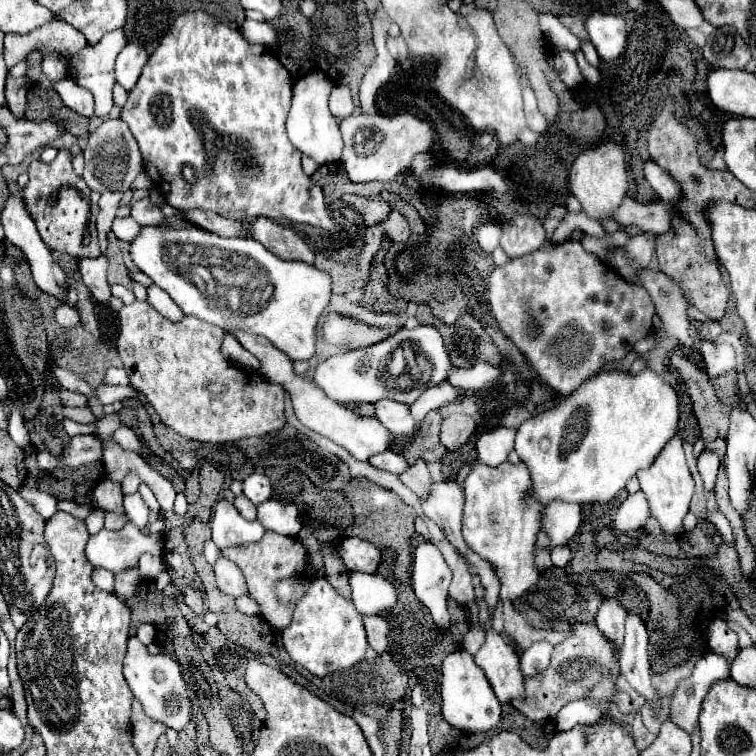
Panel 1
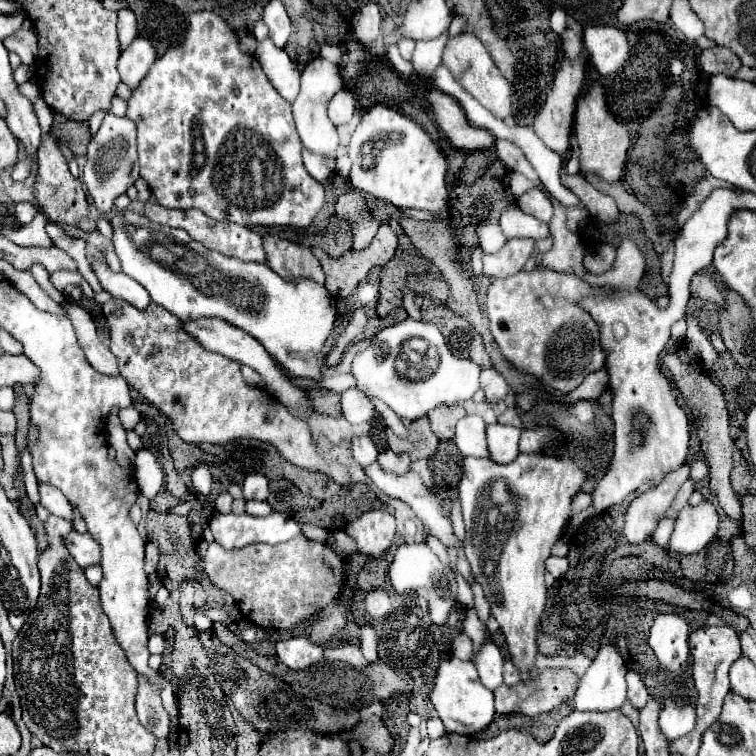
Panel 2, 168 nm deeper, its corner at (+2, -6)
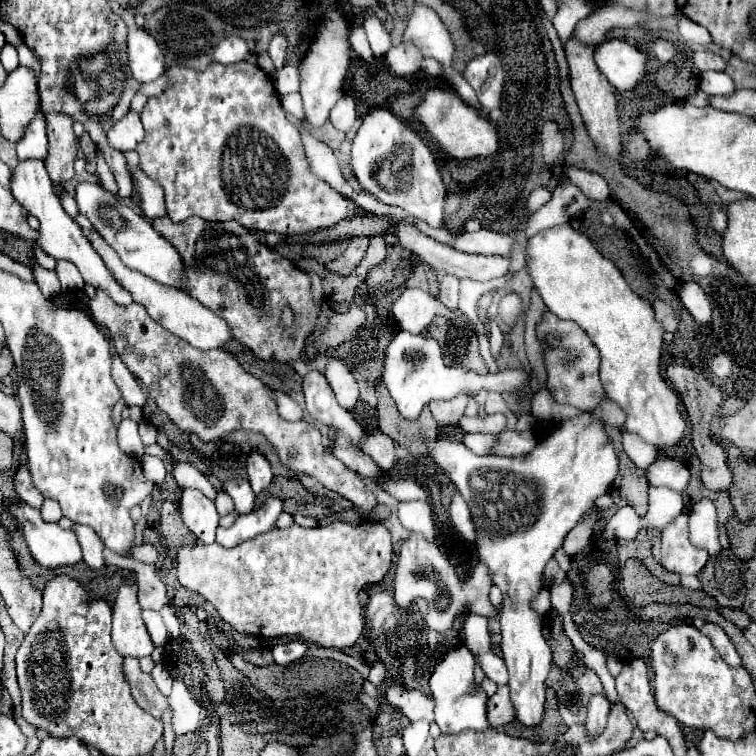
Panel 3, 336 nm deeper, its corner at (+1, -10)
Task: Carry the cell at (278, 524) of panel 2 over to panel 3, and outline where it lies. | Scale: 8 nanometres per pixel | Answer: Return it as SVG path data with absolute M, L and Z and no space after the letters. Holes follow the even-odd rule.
M269 497L269 501L265 505L261 505L259 509L247 513L247 515L239 515L237 521L229 527L217 527L217 543L223 547L235 547L247 539L253 539L261 533L267 533L271 529L275 529L277 519L281 515L283 503L277 497Z

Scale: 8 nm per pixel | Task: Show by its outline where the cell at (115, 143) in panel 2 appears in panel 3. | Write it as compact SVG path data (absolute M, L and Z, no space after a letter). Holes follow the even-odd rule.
M127 113L121 121L113 125L113 129L107 133L107 143L111 149L119 151L133 151L143 141L145 129L141 125L141 119L137 113Z

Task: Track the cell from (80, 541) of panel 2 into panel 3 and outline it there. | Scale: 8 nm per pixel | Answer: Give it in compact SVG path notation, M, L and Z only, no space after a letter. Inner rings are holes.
M25 503L13 505L11 513L25 535L33 559L41 567L55 569L81 561L81 545L73 531L65 531L57 523L45 523L39 515L39 509L33 509Z

